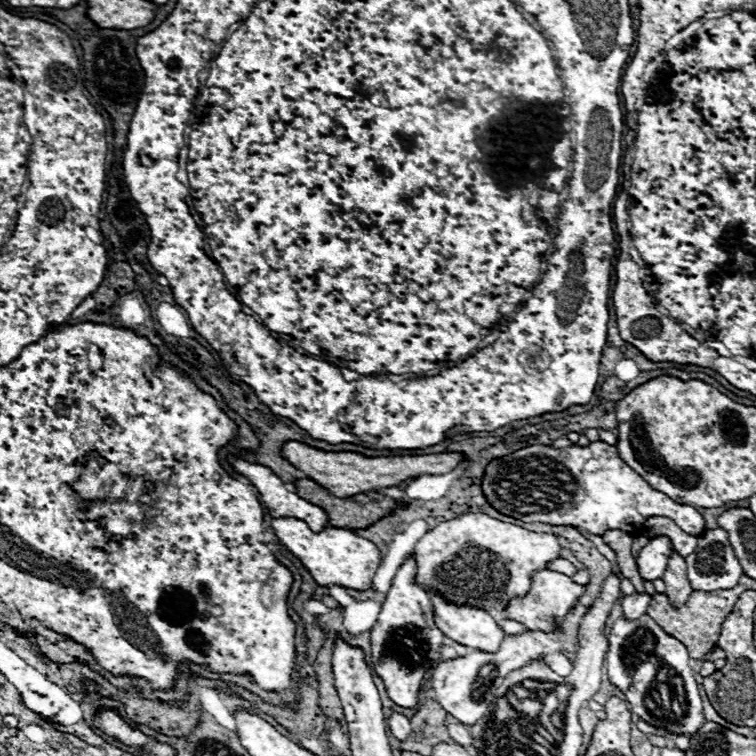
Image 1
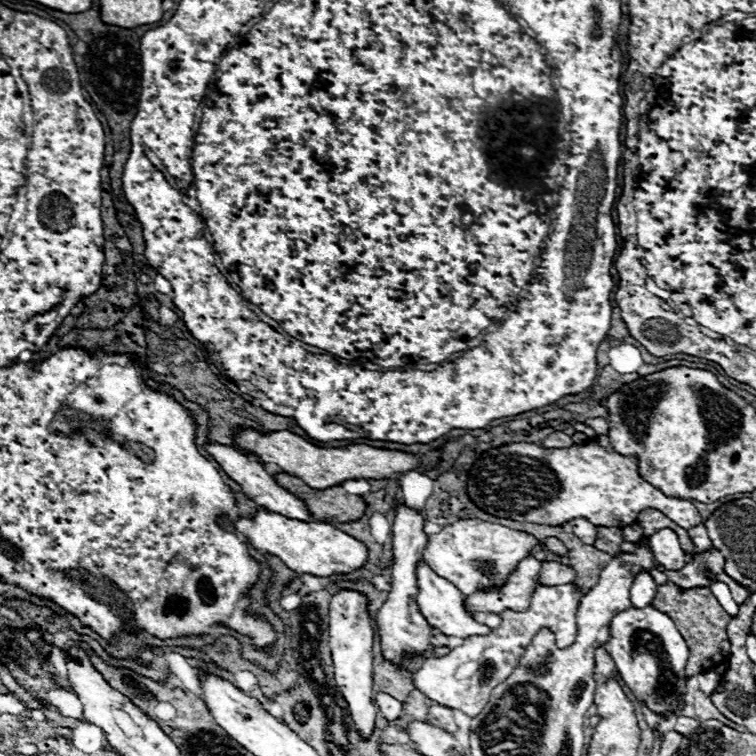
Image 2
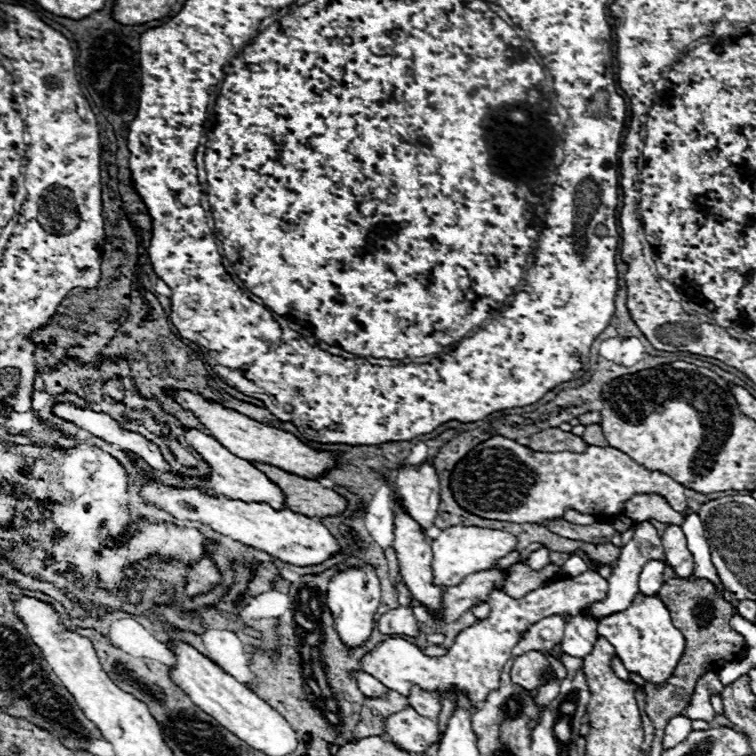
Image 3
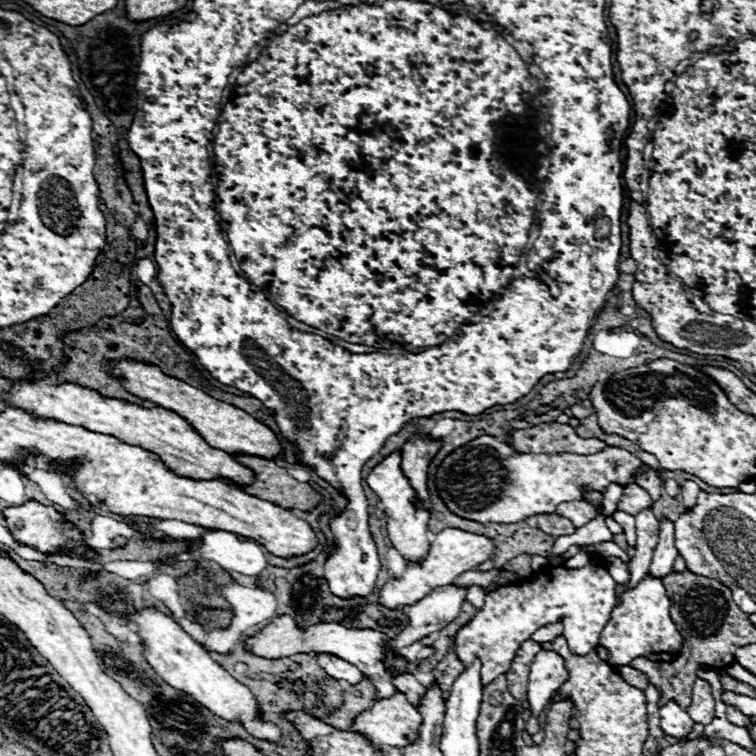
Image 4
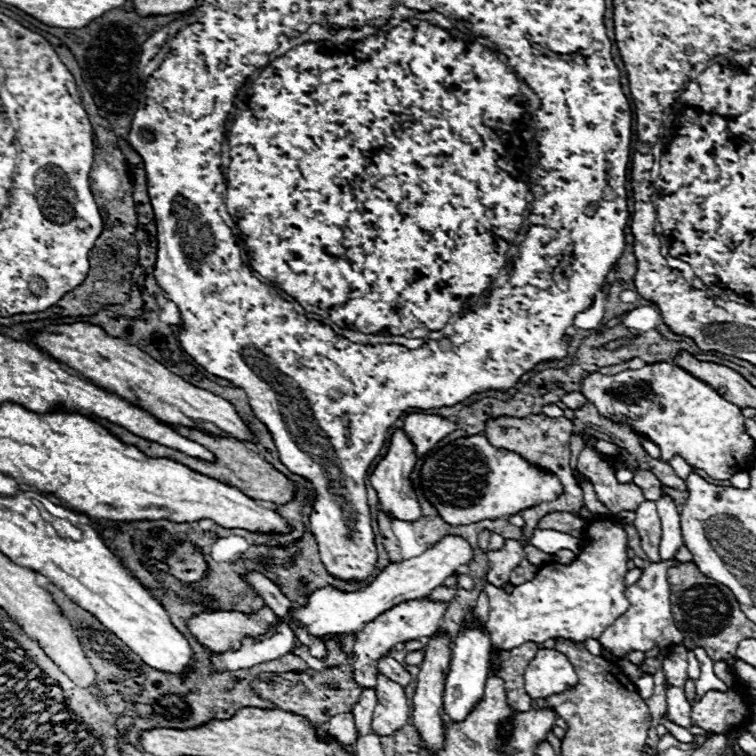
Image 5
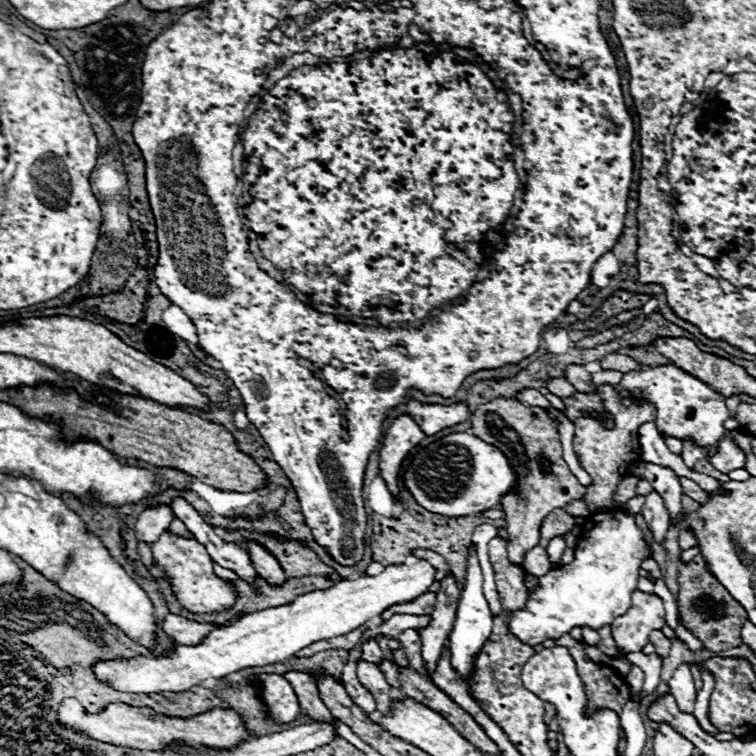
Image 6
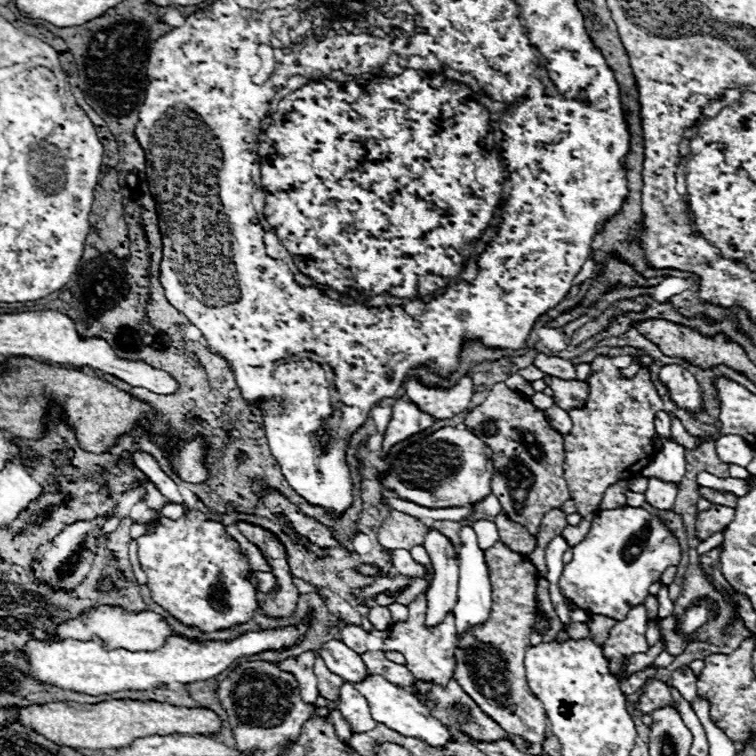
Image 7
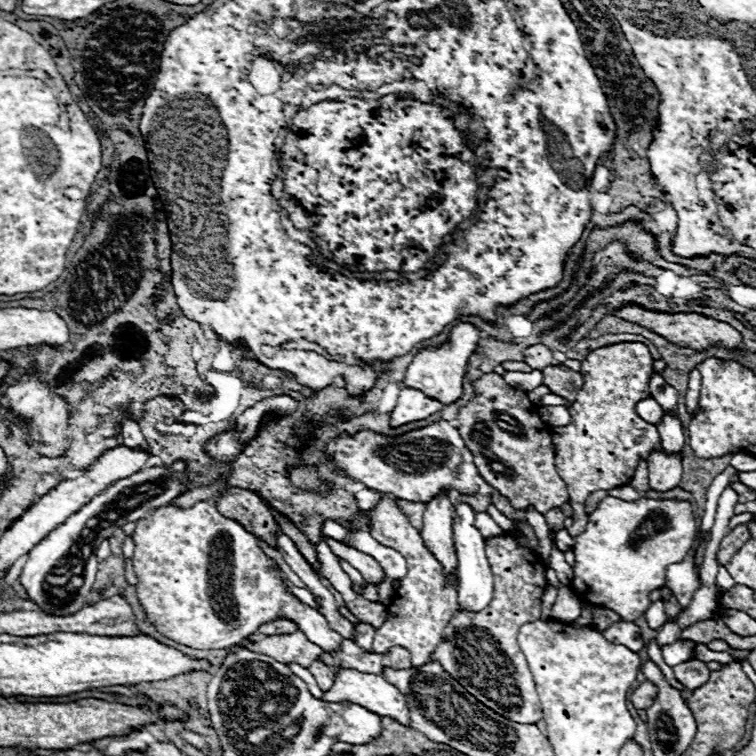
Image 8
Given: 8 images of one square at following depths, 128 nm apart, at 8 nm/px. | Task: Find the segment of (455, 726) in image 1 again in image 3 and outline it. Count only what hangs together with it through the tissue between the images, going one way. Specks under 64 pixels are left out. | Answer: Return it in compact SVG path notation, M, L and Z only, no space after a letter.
M418 686L412 688L412 692L408 694L408 700L410 700L410 706L424 718L430 718L430 720L438 720L438 714L440 714L440 700L436 694L430 694L430 692L422 692Z

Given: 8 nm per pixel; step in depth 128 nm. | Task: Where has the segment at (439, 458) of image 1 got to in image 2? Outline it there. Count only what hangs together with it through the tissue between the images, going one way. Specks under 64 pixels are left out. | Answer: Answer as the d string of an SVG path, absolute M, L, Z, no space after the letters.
M246 430L238 436L236 442L240 444L242 450L258 454L266 464L274 464L288 474L300 474L300 478L304 478L308 486L316 486L318 490L340 486L346 480L382 480L390 478L392 474L414 470L422 464L422 460L416 458L414 454L370 448L366 444L354 444L346 448L318 448L286 430L270 434L258 434L254 430Z

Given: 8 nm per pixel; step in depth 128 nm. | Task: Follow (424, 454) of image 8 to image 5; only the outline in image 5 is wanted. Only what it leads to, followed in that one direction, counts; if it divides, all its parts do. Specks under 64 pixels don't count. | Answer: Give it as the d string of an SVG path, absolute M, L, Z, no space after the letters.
M482 434L458 438L432 452L422 464L420 478L426 498L436 506L440 516L452 524L510 518L564 494L564 486L556 474L540 470L520 454L494 448Z

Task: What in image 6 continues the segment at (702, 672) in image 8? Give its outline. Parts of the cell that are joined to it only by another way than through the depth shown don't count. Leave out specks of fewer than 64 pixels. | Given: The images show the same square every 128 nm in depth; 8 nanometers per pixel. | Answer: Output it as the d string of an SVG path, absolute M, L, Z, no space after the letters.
M680 664L674 670L674 676L670 678L668 686L670 686L670 694L674 696L678 708L684 714L692 714L694 700L696 700L696 688L694 688L694 680L690 674L690 664Z

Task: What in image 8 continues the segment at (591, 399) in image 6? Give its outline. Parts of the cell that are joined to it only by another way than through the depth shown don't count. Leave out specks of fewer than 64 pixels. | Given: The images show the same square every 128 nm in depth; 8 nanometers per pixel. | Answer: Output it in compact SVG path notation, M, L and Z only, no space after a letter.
M548 366L548 370L544 370L542 374L544 374L544 384L550 388L550 392L562 396L568 404L572 404L576 400L578 390L584 386L582 376L578 372L568 370L566 366L562 366L562 368Z

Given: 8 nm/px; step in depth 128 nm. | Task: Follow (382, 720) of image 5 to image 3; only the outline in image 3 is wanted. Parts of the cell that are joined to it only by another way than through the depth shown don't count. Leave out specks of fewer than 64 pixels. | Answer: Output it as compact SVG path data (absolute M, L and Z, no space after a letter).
M406 708L386 718L386 734L402 750L412 754L424 754L432 744L442 740L438 724L420 716L414 708Z

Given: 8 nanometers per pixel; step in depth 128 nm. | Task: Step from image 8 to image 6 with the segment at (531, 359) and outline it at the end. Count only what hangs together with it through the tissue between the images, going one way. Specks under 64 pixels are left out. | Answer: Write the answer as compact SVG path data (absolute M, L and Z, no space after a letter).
M568 366L566 368L566 380L578 390L578 392L584 392L584 394L592 394L596 392L596 386L592 384L592 374L584 370L584 366Z

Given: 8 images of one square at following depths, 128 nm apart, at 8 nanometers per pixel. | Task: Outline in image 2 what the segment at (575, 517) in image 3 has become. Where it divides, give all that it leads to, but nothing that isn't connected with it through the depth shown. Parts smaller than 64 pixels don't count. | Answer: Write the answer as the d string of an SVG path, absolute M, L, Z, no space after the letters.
M572 520L570 528L582 542L588 542L588 544L596 542L596 526L592 526L588 520Z

